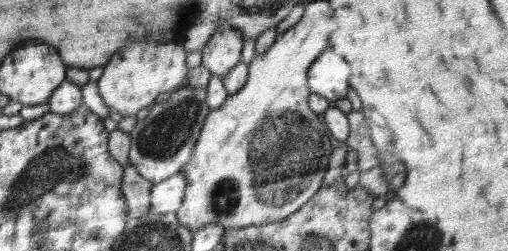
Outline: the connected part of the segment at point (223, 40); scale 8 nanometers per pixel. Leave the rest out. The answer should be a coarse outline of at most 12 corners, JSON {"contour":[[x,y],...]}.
{"contour":[[215,27],[201,49],[211,75],[225,78],[241,58],[244,36]]}

